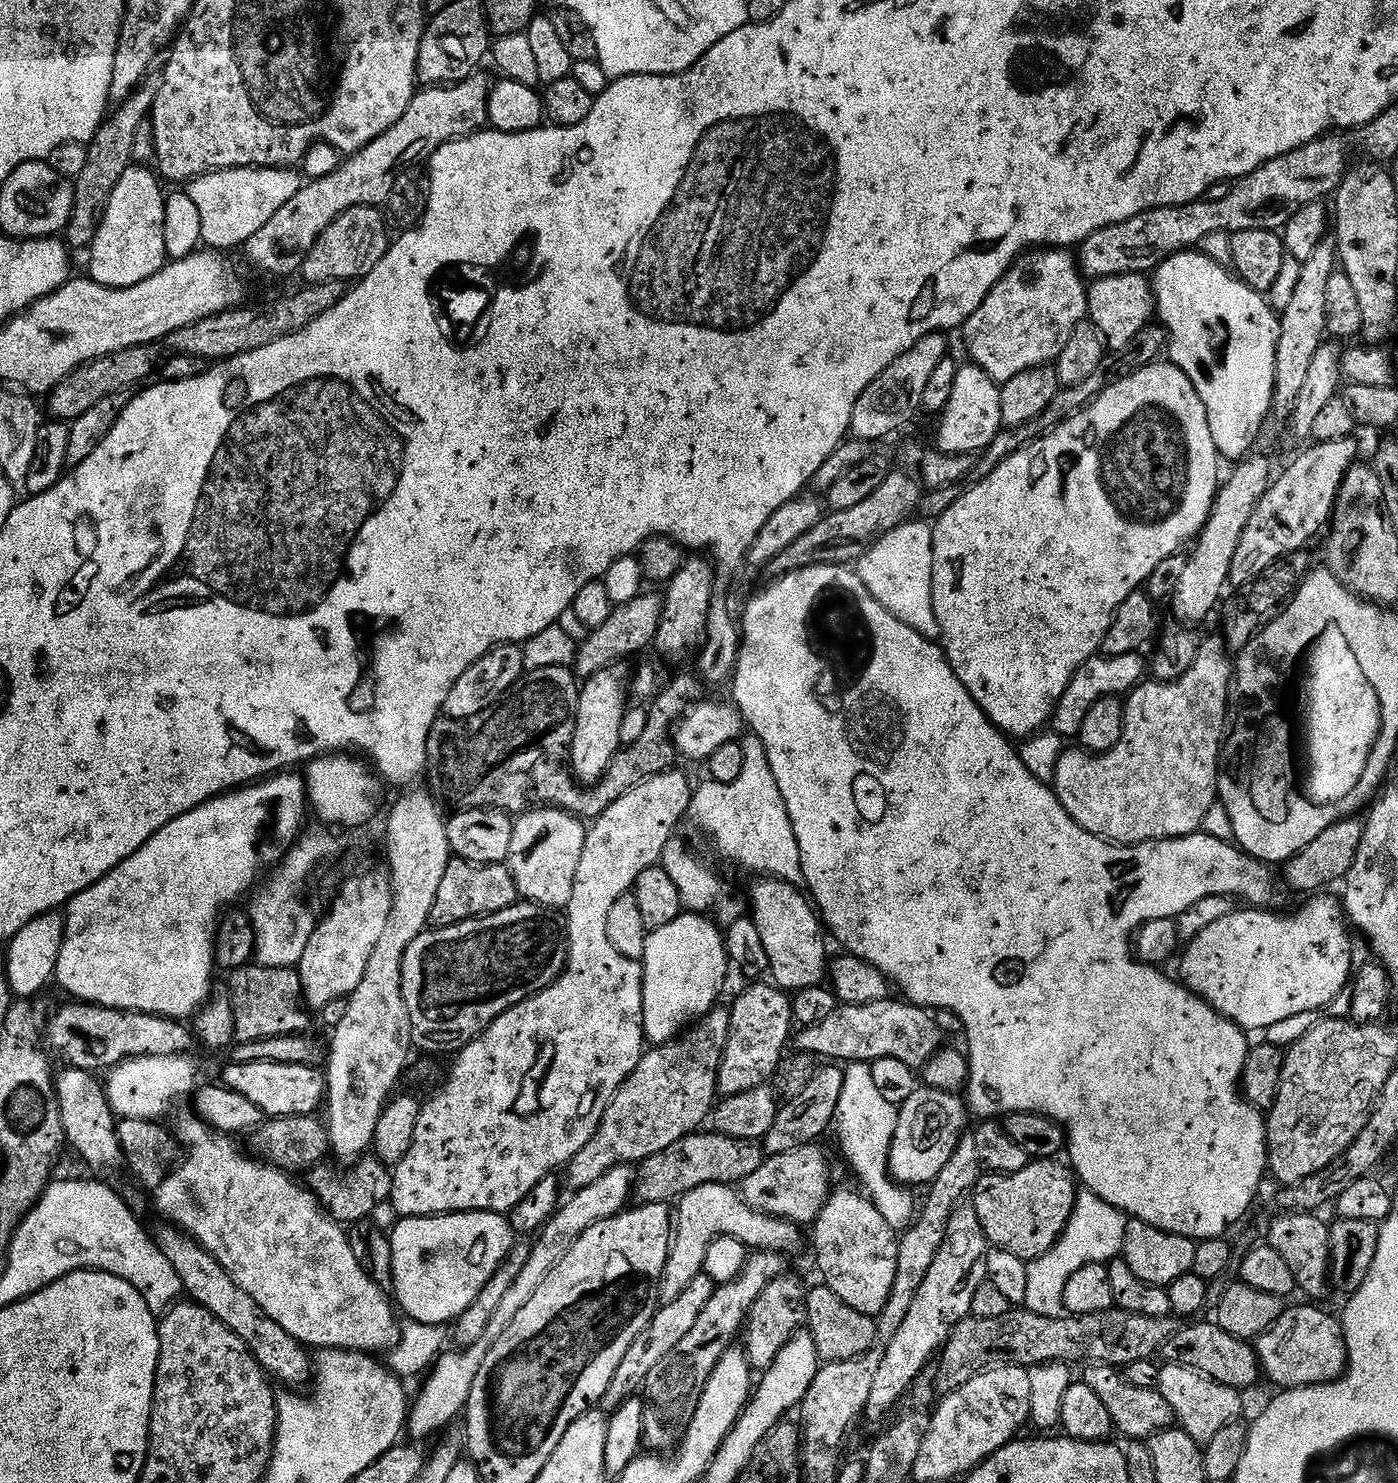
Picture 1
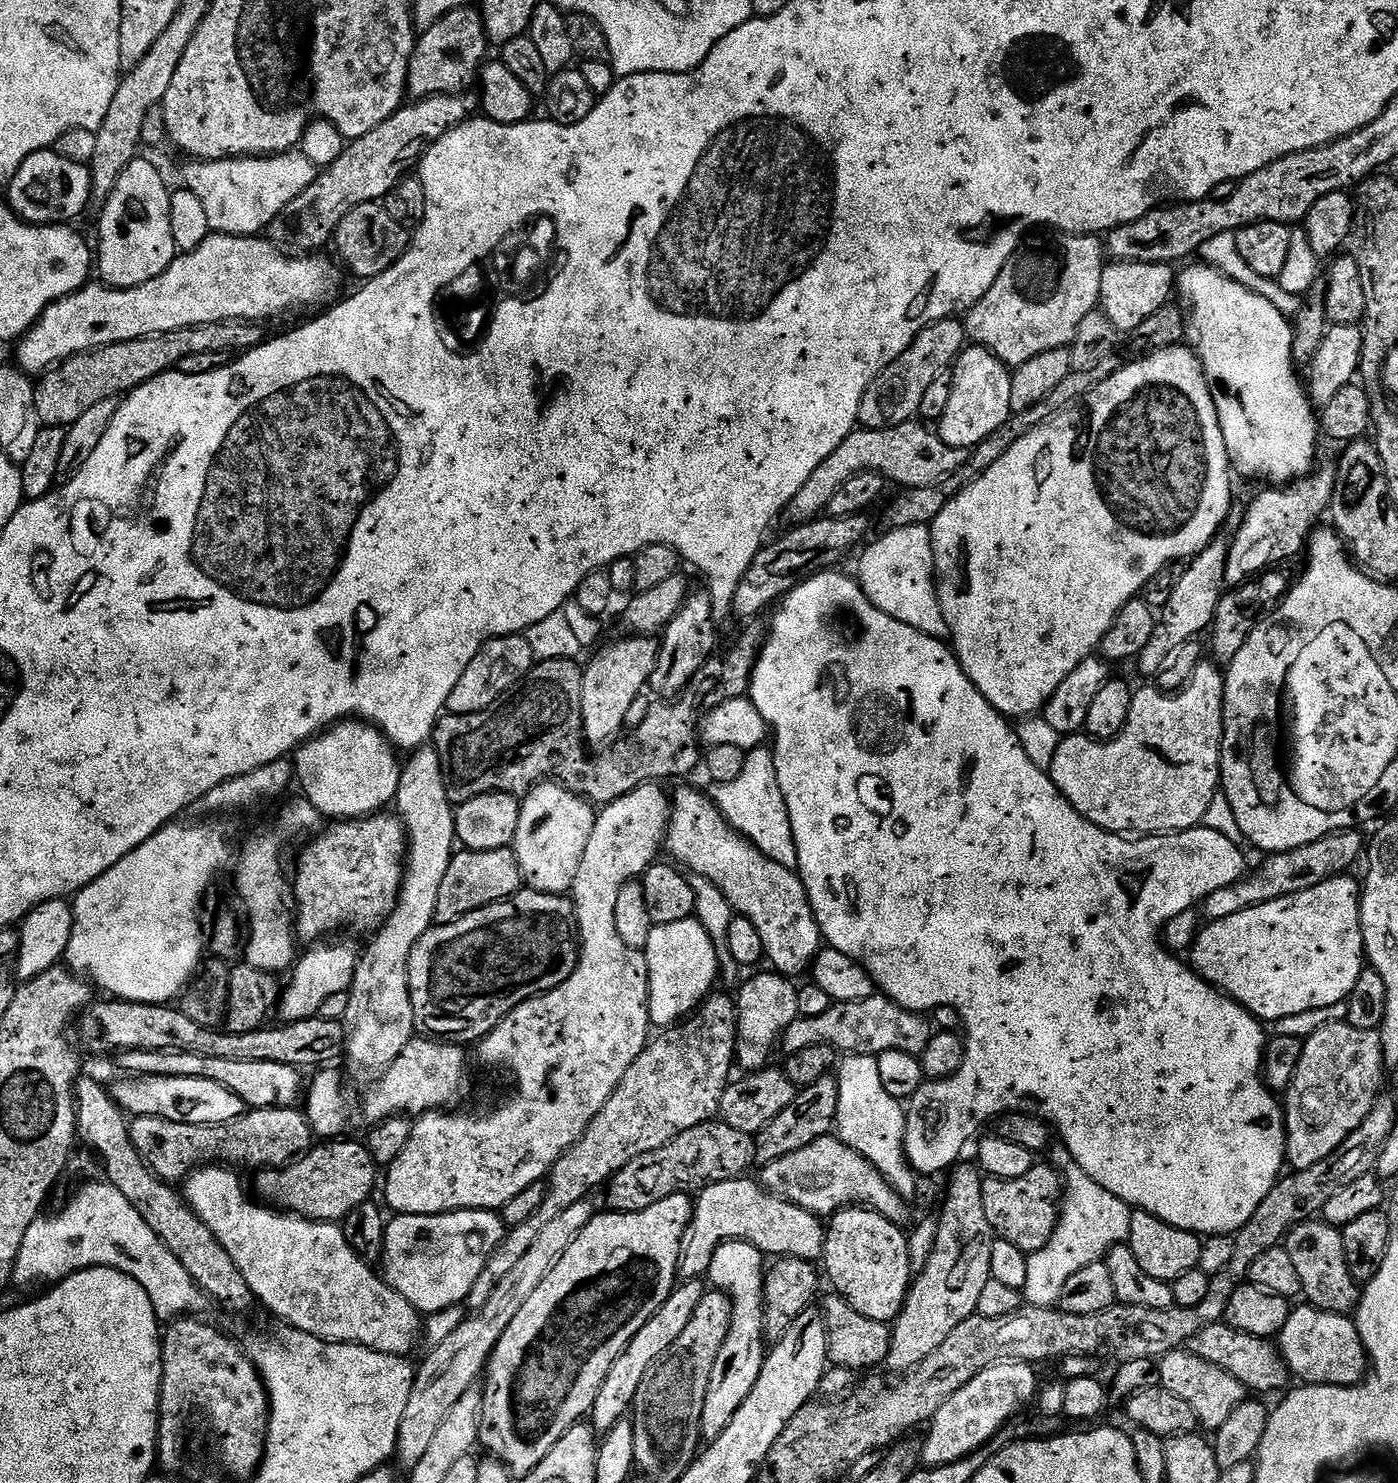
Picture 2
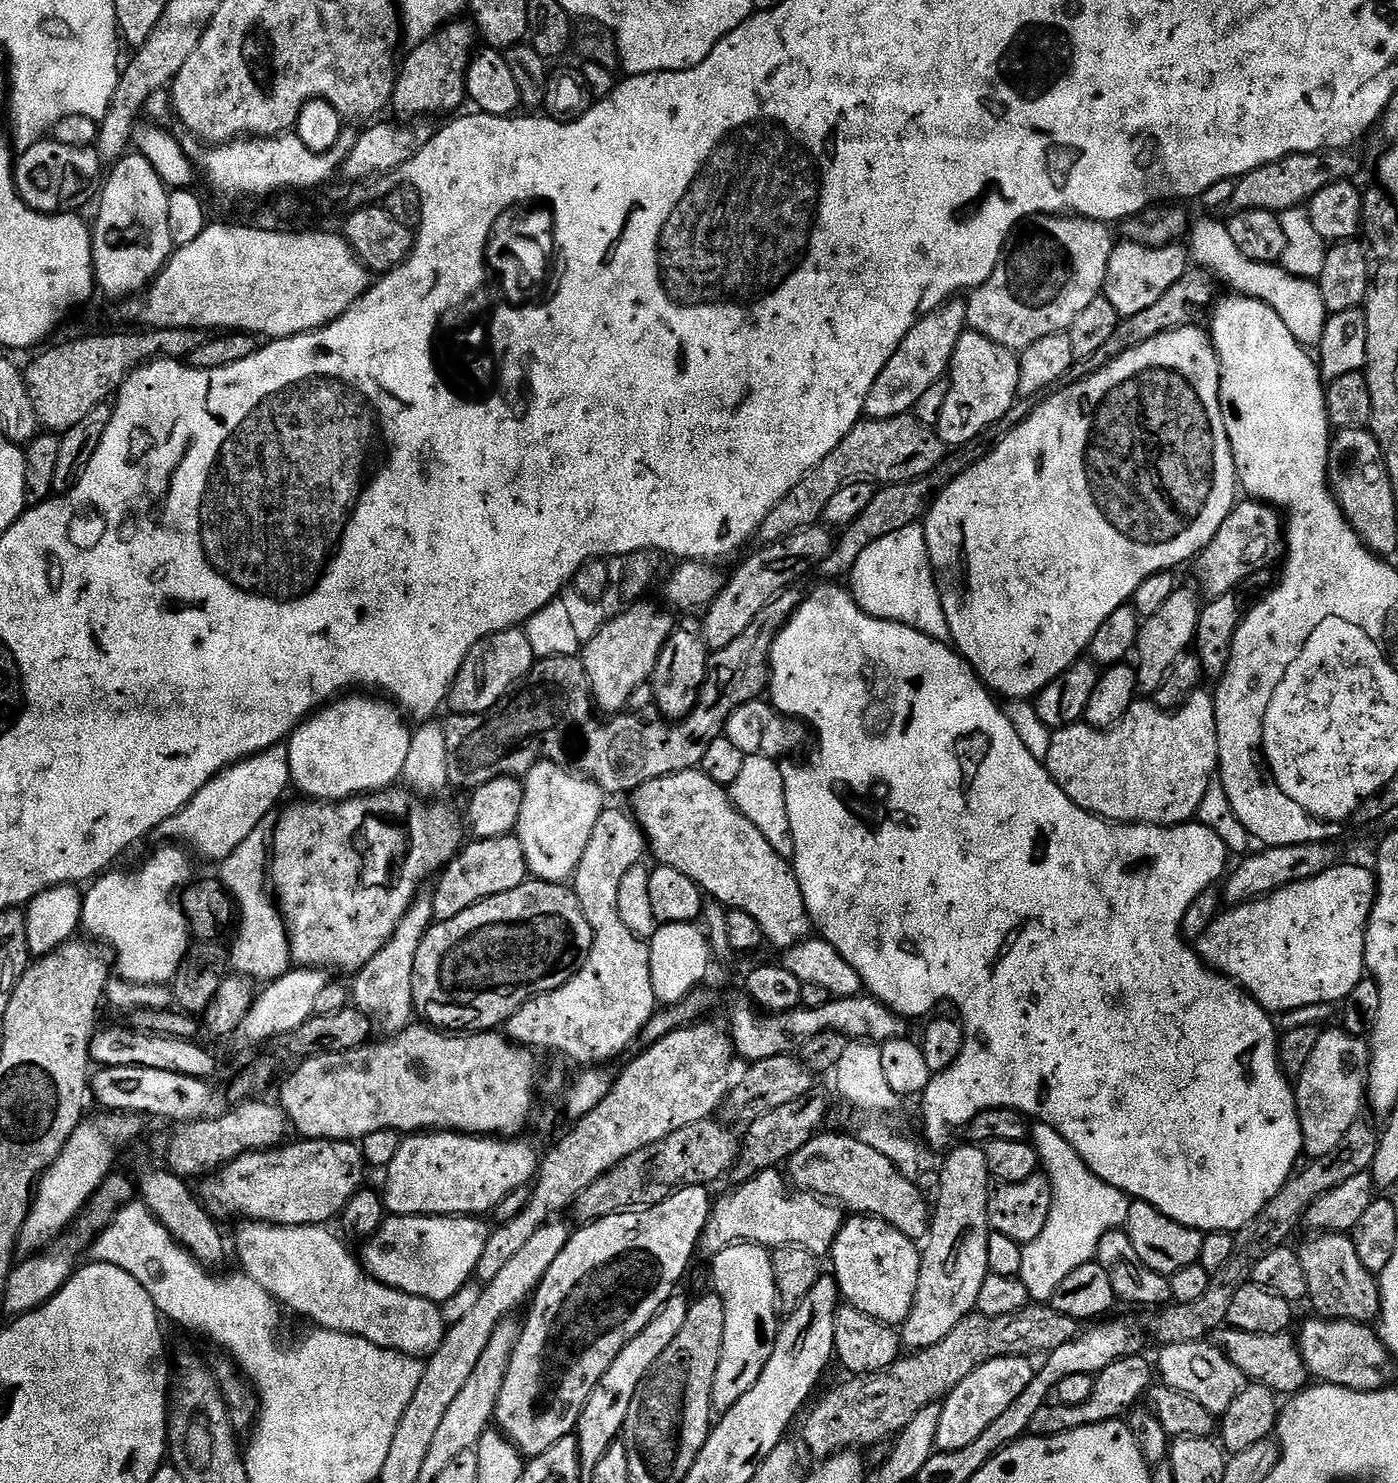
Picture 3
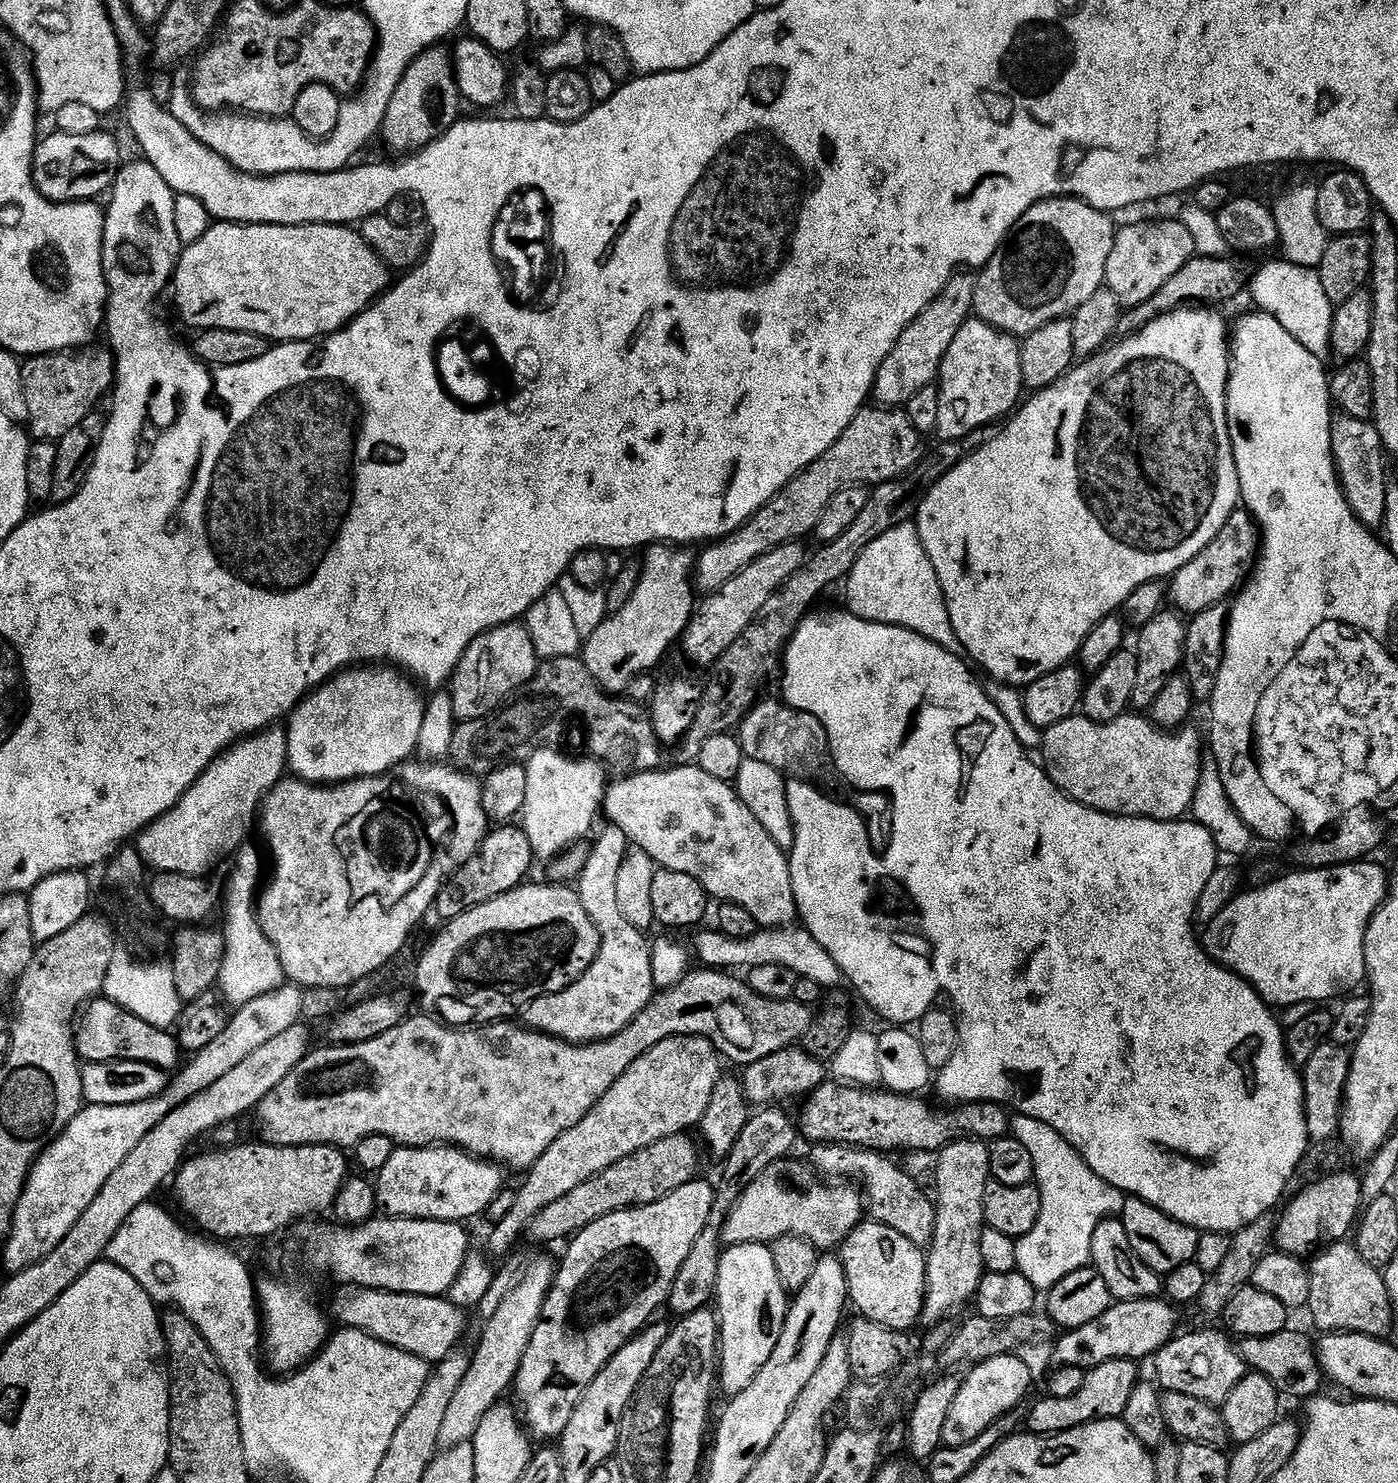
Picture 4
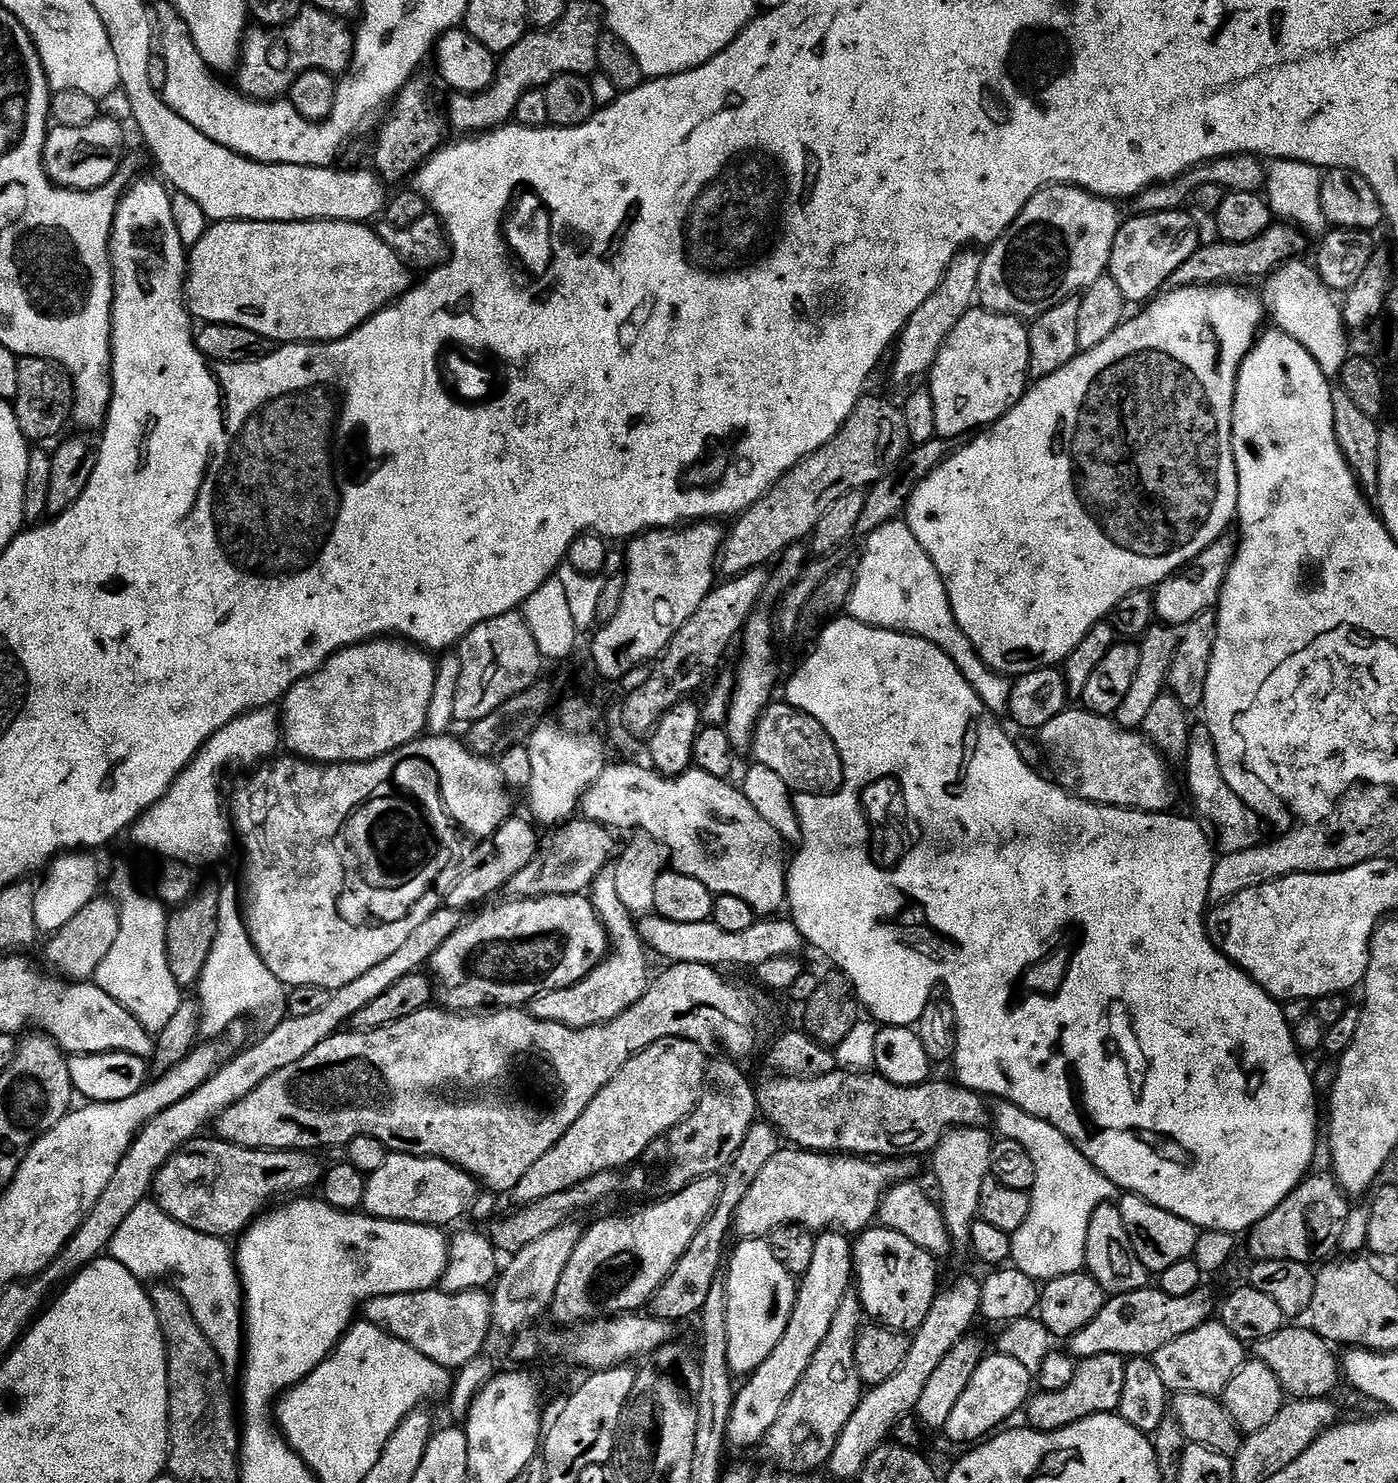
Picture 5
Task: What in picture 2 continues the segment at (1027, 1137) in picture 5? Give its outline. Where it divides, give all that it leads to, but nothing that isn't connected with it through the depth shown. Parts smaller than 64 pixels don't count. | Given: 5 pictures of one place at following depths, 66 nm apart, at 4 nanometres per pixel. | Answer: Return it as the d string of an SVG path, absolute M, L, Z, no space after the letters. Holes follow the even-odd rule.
M1056 1147L1051 1149L1050 1160L1057 1169L1062 1170L1062 1203L1056 1229L1041 1248L1028 1256L1026 1262L1026 1286L1022 1289L1022 1296L1033 1308L1059 1305L1062 1286L1066 1286L1070 1274L1082 1270L1082 1266L1101 1263L1109 1249L1125 1243L1130 1234L1133 1214L1133 1209L1125 1200L1110 1194L1106 1186L1098 1186L1086 1170L1079 1168L1067 1148Z

